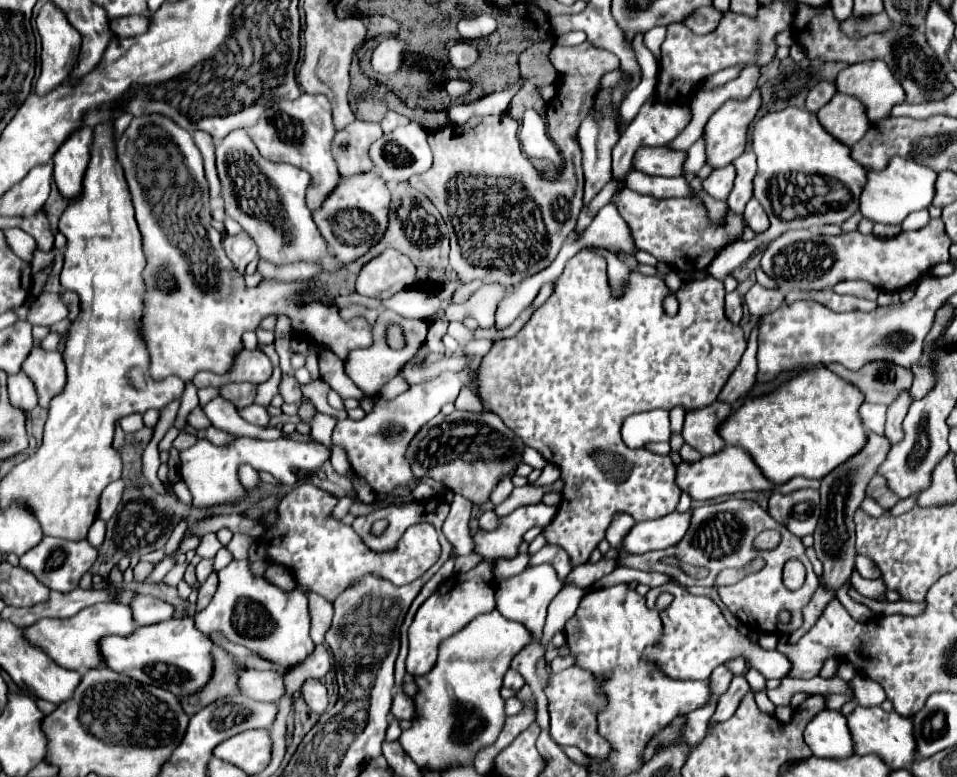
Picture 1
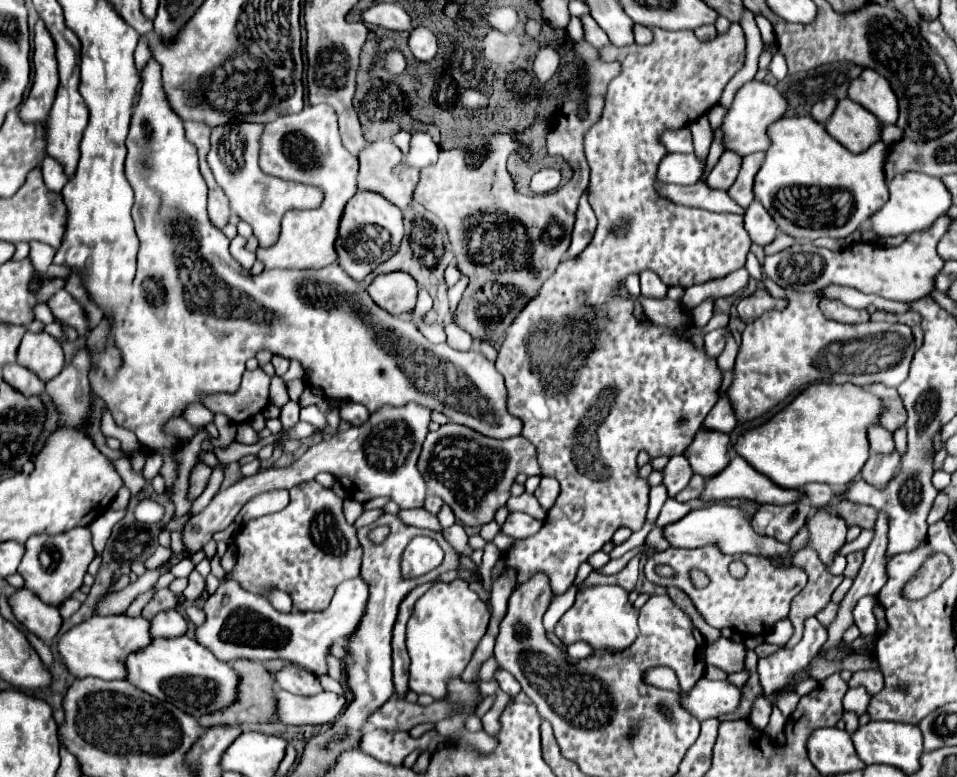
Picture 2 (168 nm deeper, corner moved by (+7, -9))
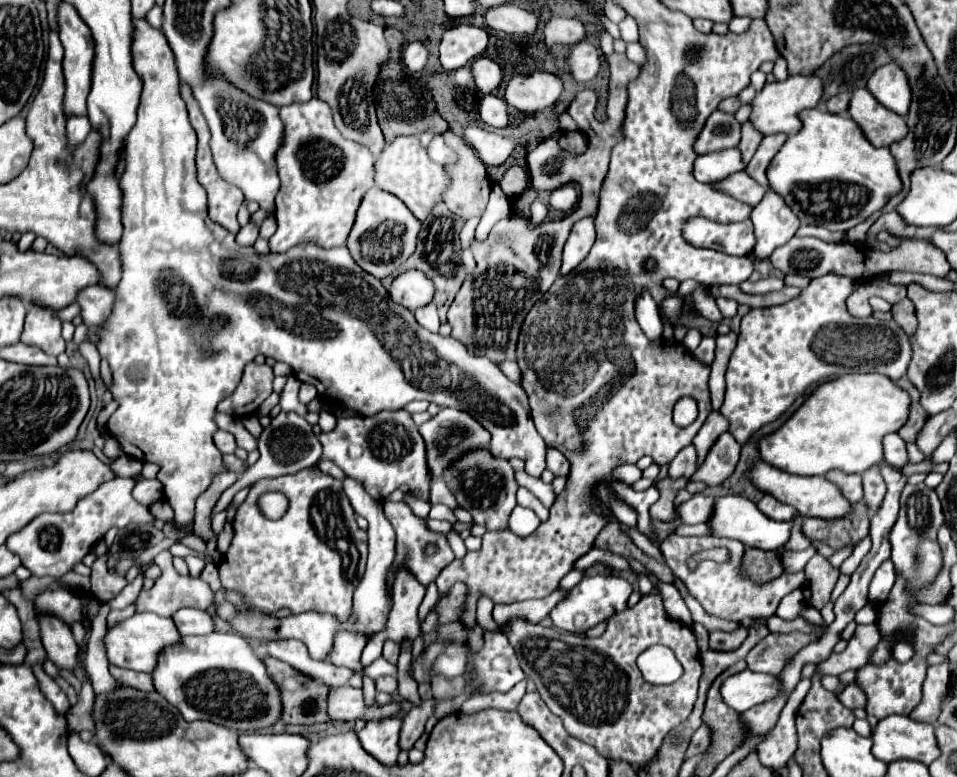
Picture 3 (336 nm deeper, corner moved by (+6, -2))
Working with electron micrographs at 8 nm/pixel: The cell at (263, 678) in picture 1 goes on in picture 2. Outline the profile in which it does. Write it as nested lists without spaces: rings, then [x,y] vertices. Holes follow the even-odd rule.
[[[276,690],[278,718],[282,724],[330,724],[346,708],[346,698],[334,692],[322,692],[316,696],[296,696],[284,690]]]

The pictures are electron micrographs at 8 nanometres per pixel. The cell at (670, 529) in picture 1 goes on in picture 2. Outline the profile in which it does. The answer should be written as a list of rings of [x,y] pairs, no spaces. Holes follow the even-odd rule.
[[[712,504],[700,510],[692,510],[688,516],[684,516],[680,522],[674,522],[664,528],[664,534],[668,542],[676,548],[702,548],[708,544],[716,544],[720,552],[724,554],[758,554],[758,556],[778,556],[788,552],[788,544],[782,544],[778,540],[772,540],[770,536],[760,536],[754,532],[750,514],[742,512],[734,506],[724,504]]]

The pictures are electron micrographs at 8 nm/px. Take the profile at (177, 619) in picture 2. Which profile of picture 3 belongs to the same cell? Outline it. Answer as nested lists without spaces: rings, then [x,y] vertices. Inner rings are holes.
[[[179,609],[173,613],[175,627],[181,635],[205,635],[213,631],[213,617],[199,609]]]

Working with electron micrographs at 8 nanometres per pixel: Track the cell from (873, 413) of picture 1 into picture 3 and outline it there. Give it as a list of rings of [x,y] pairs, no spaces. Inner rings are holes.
[[[889,433],[883,437],[883,461],[895,469],[901,469],[907,463],[905,441],[897,433]]]

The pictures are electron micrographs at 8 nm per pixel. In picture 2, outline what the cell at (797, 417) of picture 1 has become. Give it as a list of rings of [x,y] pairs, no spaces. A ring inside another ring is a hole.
[[[814,382],[772,420],[744,430],[738,436],[736,452],[782,488],[800,488],[810,482],[846,488],[870,456],[868,426],[878,424],[882,412],[882,400],[862,386]]]

